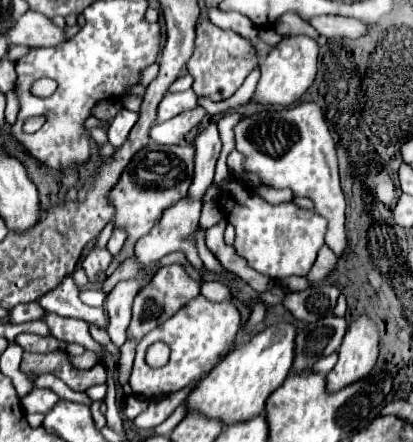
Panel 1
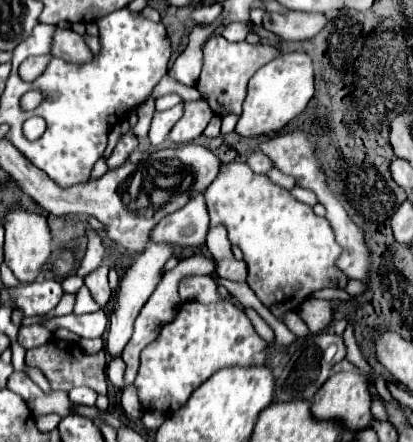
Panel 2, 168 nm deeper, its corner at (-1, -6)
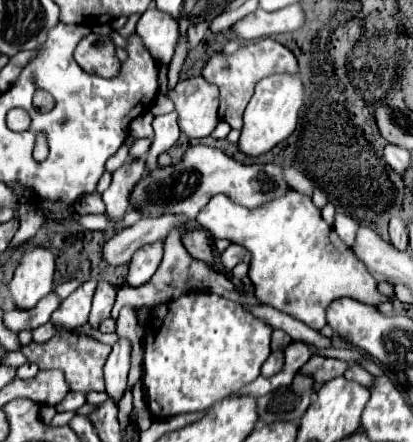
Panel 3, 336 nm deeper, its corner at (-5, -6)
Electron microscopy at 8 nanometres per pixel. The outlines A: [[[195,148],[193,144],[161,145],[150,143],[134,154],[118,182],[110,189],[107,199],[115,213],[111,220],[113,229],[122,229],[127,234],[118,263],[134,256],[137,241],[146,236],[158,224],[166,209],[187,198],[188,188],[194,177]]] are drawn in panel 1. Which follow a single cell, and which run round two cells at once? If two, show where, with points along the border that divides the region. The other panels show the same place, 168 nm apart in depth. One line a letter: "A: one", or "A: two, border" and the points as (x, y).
A: one

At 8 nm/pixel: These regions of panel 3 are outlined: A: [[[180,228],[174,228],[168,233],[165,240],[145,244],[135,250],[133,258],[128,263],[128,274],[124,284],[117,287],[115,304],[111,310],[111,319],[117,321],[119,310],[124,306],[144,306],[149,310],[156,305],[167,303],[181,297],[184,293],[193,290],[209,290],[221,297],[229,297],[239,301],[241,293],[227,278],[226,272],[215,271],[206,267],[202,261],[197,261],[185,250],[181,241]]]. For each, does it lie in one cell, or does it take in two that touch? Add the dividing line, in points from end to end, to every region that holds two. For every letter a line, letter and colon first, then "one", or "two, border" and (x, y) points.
A: two, border (164, 240), (162, 257), (150, 279), (136, 287), (124, 284)

